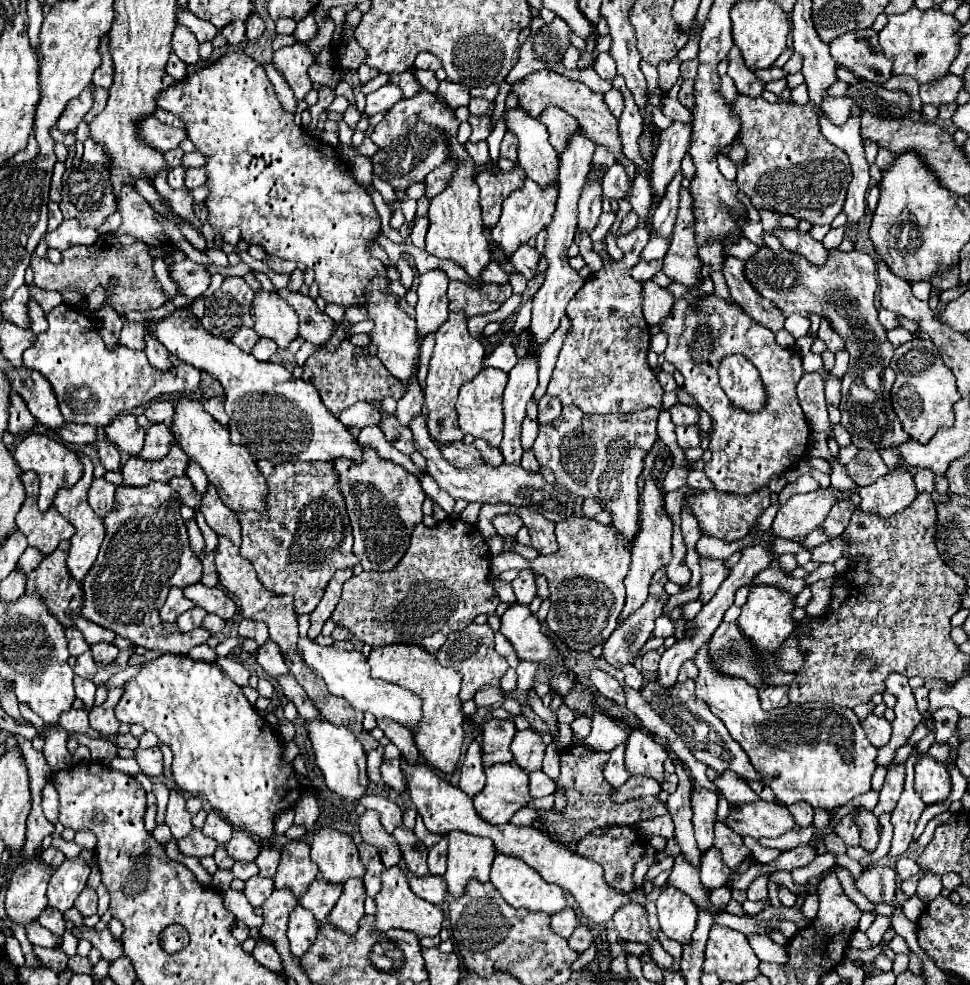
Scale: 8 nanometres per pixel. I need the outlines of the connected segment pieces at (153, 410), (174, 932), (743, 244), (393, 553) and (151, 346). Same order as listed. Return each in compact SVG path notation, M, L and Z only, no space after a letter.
M156 400L152 402L146 410L144 410L146 418L150 418L150 422L170 422L174 416L174 402L170 400Z
M172 924L172 926L164 928L162 934L160 934L160 944L162 944L164 952L168 952L168 954L180 952L188 944L188 932L186 932L186 928L178 926L178 924Z
M742 238L738 244L732 244L732 246L726 246L726 252L732 254L734 258L740 258L744 262L750 262L750 258L754 258L758 246L754 242L750 242L748 238Z
M362 446L362 462L336 458L332 460L336 470L340 494L346 500L350 524L354 528L354 554L360 558L364 570L388 572L404 556L410 534L418 522L422 522L422 502L426 498L418 478L392 460L384 460L370 446Z
M152 332L144 334L144 352L150 360L150 364L154 364L154 368L170 368L170 360L168 360L168 352L166 348L156 340L156 336Z

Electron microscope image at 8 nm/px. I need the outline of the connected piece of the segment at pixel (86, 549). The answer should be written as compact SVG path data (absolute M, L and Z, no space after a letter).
M76 452L82 466L84 466L84 472L82 472L82 478L72 486L72 488L60 488L58 494L56 494L56 500L54 500L54 506L56 510L68 520L74 524L76 528L76 534L72 536L72 548L68 552L68 570L74 578L82 580L86 576L86 572L92 568L96 556L98 556L98 550L102 546L102 540L106 536L106 528L104 528L104 522L100 516L94 514L94 510L90 508L88 504L88 488L90 488L90 482L92 482L92 470L94 470L94 464L90 460L90 456L86 456L84 452Z

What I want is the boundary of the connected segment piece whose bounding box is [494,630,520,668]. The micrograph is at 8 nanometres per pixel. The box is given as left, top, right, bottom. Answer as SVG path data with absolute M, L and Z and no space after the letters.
M496 630L494 633L494 639L496 652L498 652L500 656L504 656L512 668L516 668L520 660L518 660L518 656L516 656L516 650L512 648L510 640L508 640L500 630Z

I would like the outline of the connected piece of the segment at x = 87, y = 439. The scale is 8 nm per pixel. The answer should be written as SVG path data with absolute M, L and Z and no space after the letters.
M66 424L62 426L62 430L56 432L70 444L92 444L98 438L98 426L90 424Z

